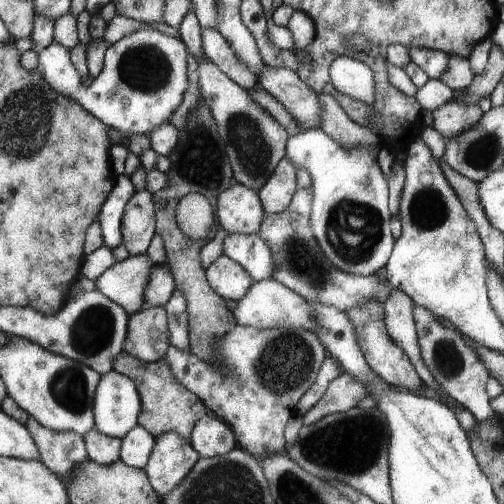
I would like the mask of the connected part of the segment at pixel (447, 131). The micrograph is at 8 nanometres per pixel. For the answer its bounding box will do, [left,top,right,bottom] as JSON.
[433,101,483,140]

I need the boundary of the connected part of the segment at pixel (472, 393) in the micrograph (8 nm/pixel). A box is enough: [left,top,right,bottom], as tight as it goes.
[413,304,496,421]

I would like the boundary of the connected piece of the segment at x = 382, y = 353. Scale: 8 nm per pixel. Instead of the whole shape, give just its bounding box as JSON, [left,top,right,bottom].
[346,301,426,393]

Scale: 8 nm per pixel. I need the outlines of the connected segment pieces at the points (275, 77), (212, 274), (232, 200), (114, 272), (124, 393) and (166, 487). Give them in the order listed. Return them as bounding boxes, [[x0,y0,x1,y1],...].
[[258,66,322,131],[206,255,256,301],[216,183,267,234],[96,253,153,316],[94,370,143,439],[143,433,200,499]]

